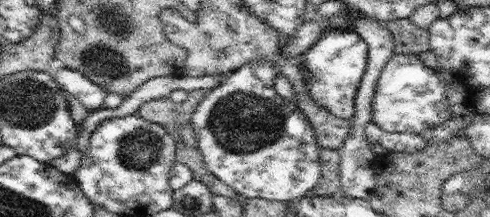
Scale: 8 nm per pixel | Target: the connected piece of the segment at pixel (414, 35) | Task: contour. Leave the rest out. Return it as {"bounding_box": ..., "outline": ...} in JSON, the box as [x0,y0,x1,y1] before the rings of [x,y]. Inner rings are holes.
{"bounding_box":[383,18,430,54],"outline":[[[410,18],[383,22],[394,35],[395,54],[420,54],[430,50],[428,28],[415,25]]]}

